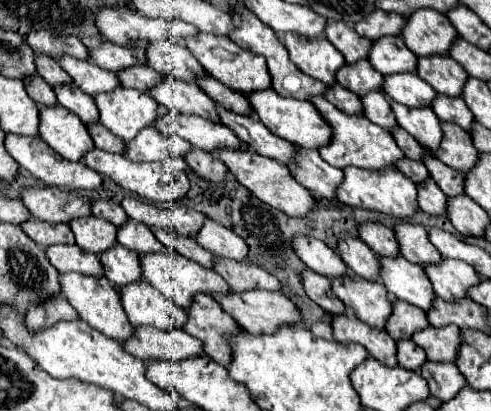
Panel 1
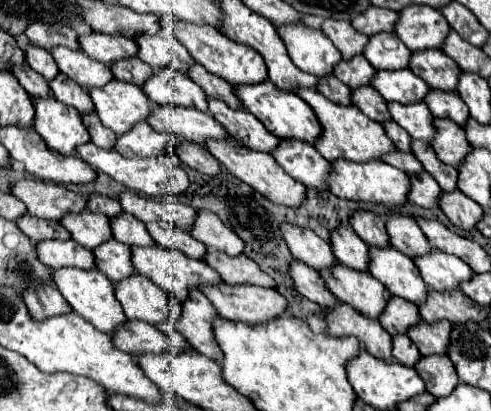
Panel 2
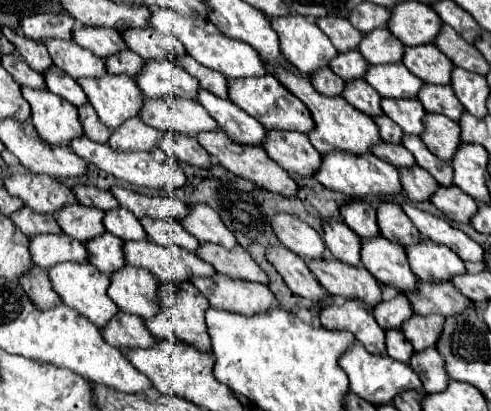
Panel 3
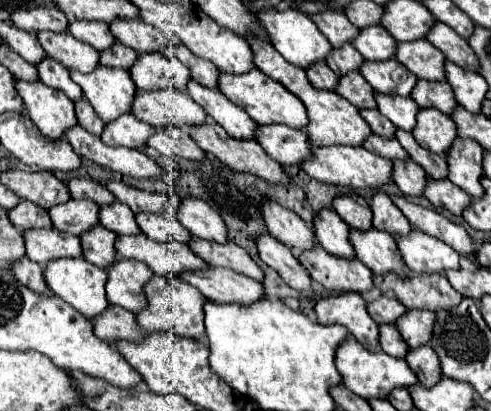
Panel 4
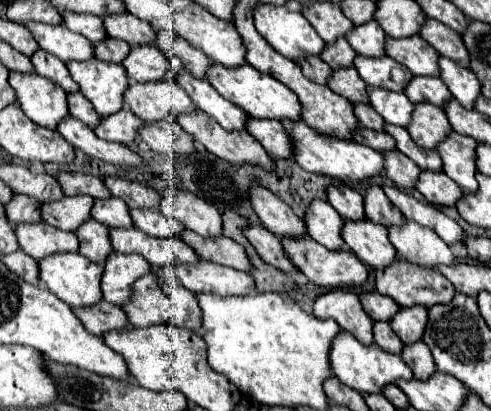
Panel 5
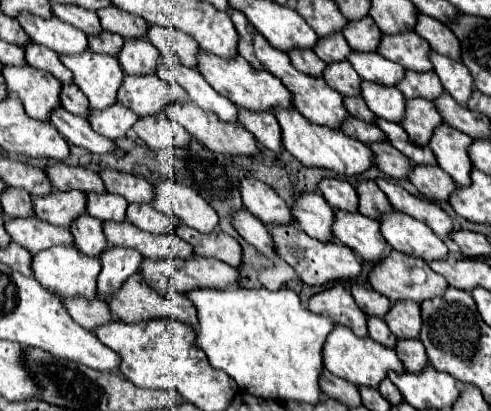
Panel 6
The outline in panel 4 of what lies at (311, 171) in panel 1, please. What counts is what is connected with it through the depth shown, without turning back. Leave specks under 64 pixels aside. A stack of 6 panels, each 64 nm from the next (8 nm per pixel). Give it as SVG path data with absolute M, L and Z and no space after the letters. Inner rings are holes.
M282 124L260 126L260 136L256 136L264 152L282 166L302 166L304 160L312 160L310 142L304 130L294 130Z

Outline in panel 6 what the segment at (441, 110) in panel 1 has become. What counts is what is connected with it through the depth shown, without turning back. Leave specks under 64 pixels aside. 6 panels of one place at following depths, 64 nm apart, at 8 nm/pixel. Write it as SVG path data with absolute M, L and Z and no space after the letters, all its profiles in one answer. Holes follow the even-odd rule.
M408 70L404 80L398 84L398 90L408 98L426 98L426 100L436 100L436 96L440 98L444 94L444 86L440 84L438 76L434 72L412 72Z

